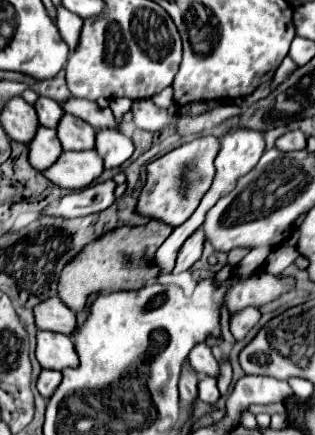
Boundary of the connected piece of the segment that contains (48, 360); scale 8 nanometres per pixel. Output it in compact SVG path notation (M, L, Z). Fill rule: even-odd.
M52 331L36 333L36 359L42 365L42 369L62 371L66 367L78 365L78 355L72 339L68 335Z

